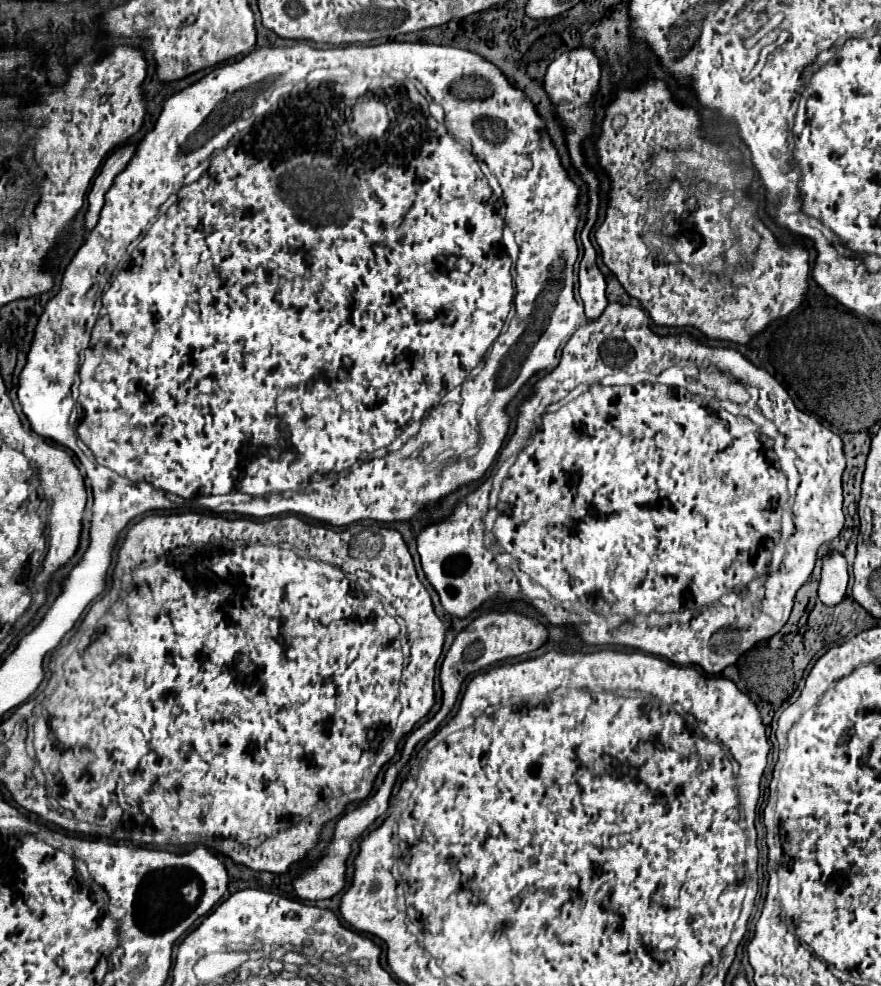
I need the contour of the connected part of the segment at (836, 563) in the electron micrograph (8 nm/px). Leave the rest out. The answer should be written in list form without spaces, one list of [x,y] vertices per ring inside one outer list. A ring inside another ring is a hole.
[[[832,551],[824,559],[822,567],[822,581],[818,589],[818,597],[826,607],[838,605],[844,595],[846,595],[846,585],[848,585],[848,565],[842,553]]]

